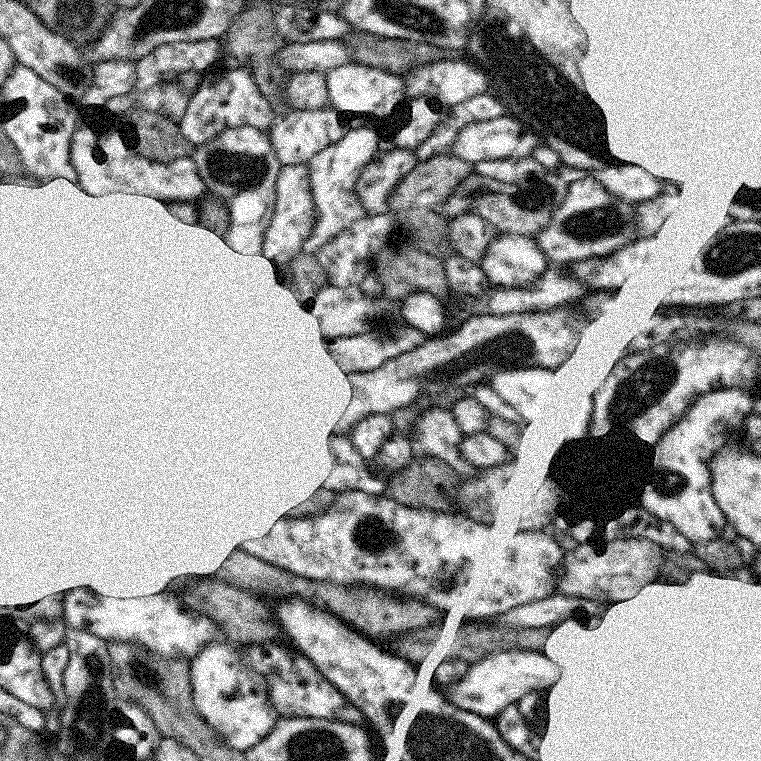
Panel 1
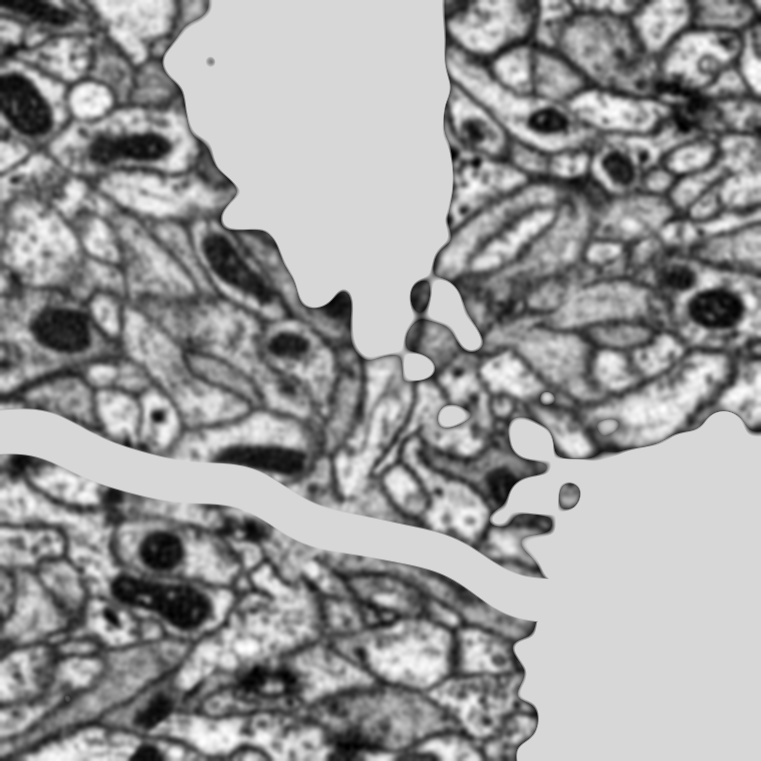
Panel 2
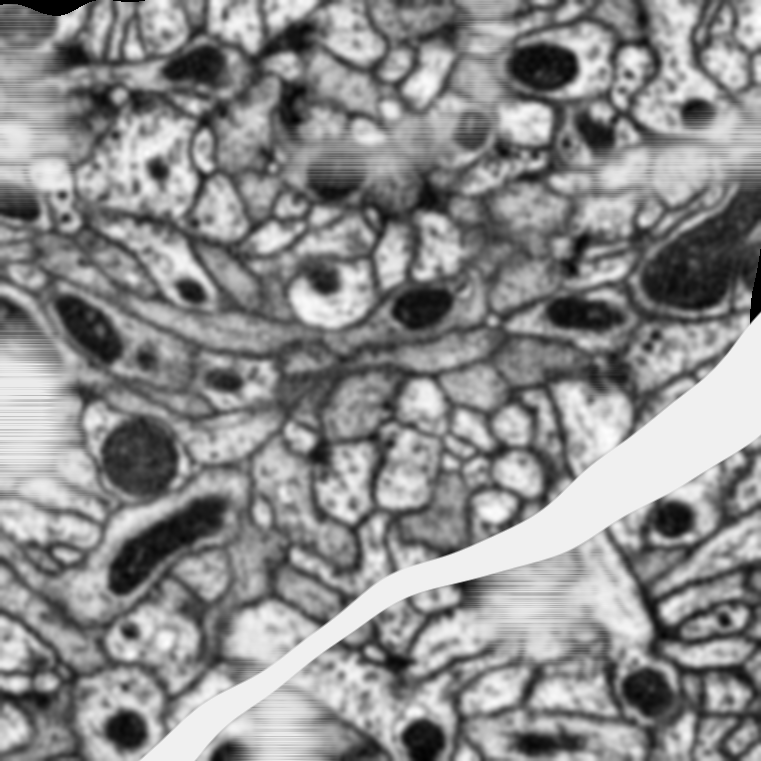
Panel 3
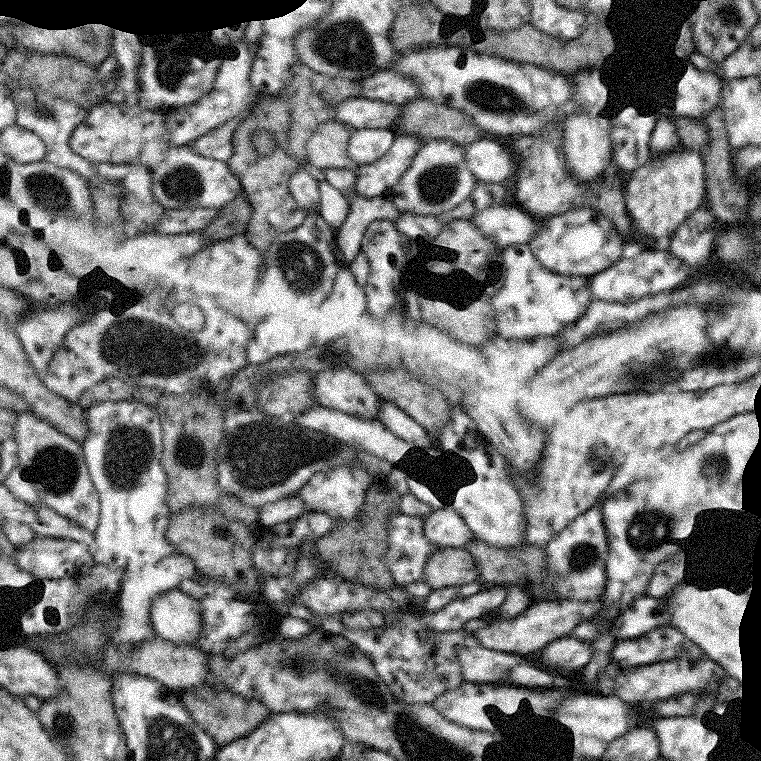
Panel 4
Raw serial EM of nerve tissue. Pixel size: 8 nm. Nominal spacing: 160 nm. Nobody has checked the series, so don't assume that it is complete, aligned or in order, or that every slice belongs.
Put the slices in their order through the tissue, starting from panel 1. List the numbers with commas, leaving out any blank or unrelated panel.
1, 4, 3, 2

